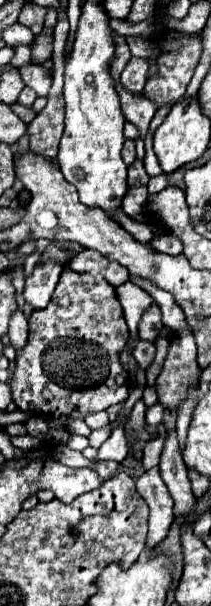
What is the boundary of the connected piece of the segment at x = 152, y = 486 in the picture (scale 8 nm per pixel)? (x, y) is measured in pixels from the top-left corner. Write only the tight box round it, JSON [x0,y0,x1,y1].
[136,468,174,546]

